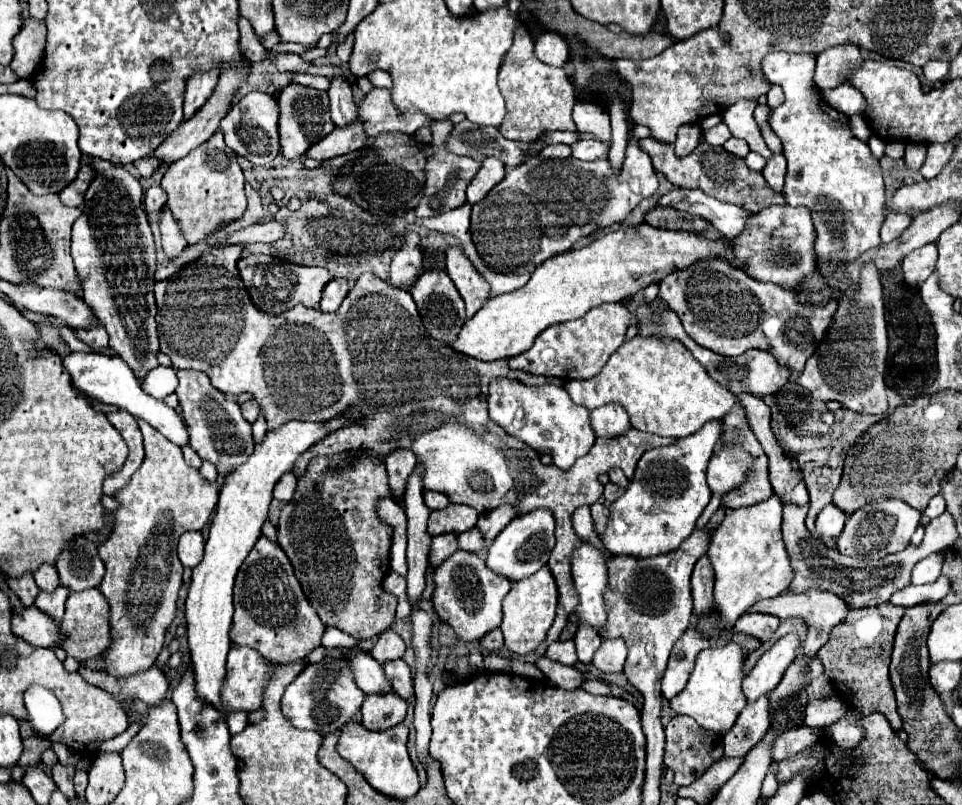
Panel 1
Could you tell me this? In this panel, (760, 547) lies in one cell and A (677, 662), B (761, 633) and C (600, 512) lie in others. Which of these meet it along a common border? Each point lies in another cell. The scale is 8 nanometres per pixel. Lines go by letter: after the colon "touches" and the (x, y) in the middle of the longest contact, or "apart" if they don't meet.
A: touches (699, 632)
B: touches (737, 620)
C: apart

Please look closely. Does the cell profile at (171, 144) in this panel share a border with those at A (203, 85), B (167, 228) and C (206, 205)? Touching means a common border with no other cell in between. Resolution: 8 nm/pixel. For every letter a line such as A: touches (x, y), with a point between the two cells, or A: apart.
A: touches (208, 99)
B: apart
C: touches (193, 148)

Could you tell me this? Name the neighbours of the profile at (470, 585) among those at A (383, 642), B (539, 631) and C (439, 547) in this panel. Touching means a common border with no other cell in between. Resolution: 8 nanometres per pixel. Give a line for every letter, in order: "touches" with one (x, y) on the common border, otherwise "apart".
A: apart
B: touches (501, 604)
C: touches (447, 558)

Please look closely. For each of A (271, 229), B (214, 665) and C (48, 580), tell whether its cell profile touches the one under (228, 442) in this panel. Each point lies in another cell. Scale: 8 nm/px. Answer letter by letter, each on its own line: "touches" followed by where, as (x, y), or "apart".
A: apart
B: touches (243, 462)
C: apart

